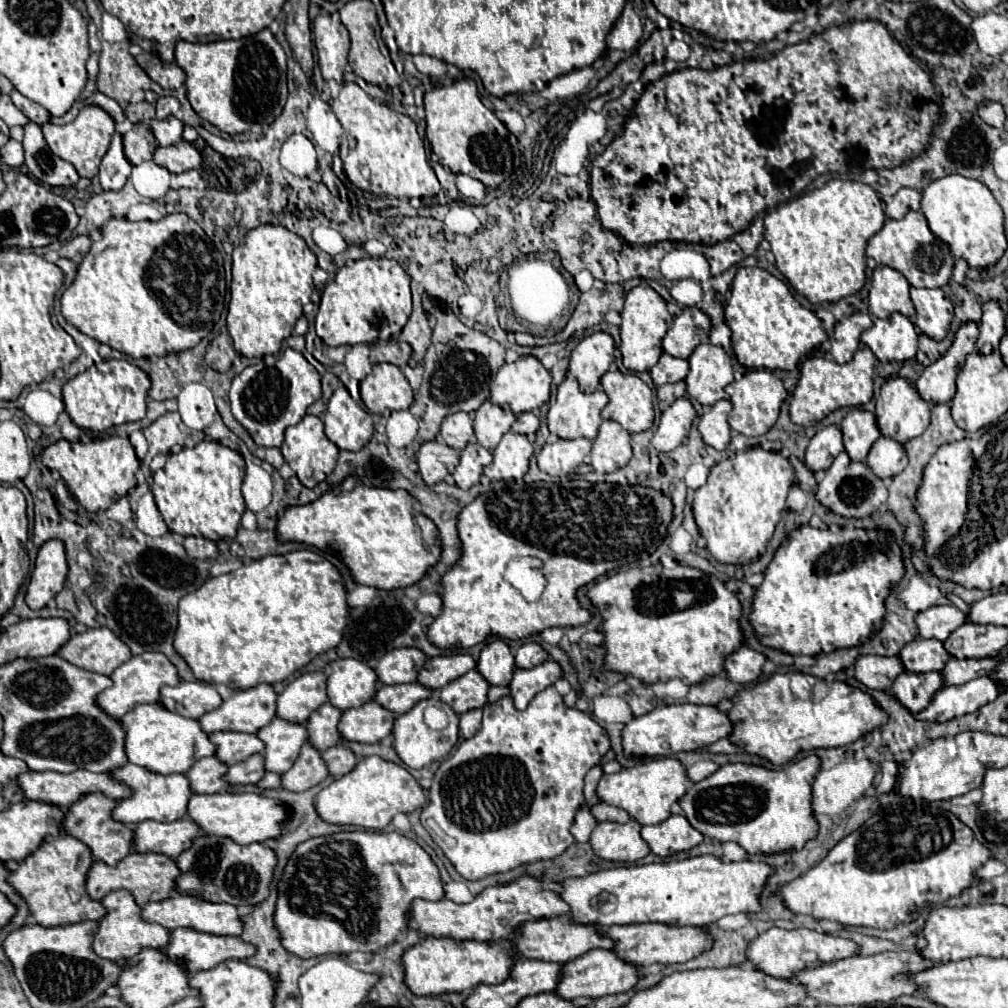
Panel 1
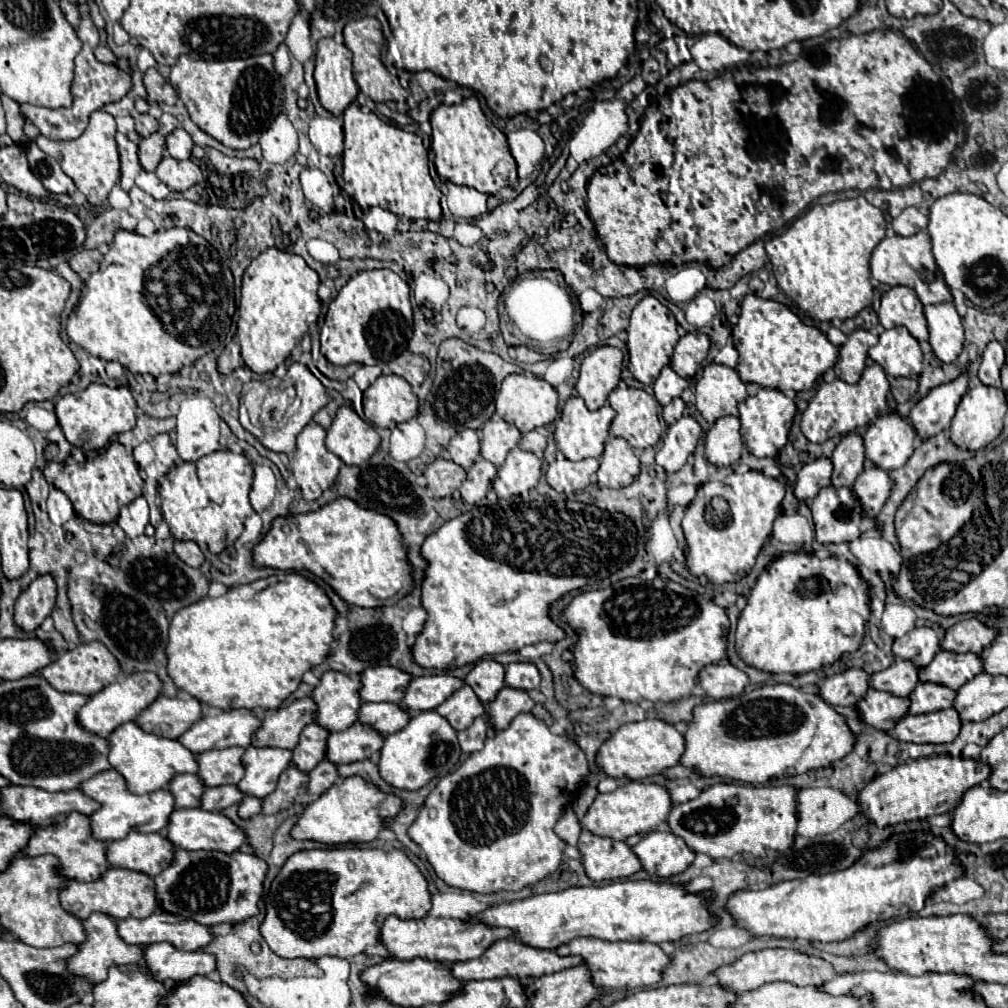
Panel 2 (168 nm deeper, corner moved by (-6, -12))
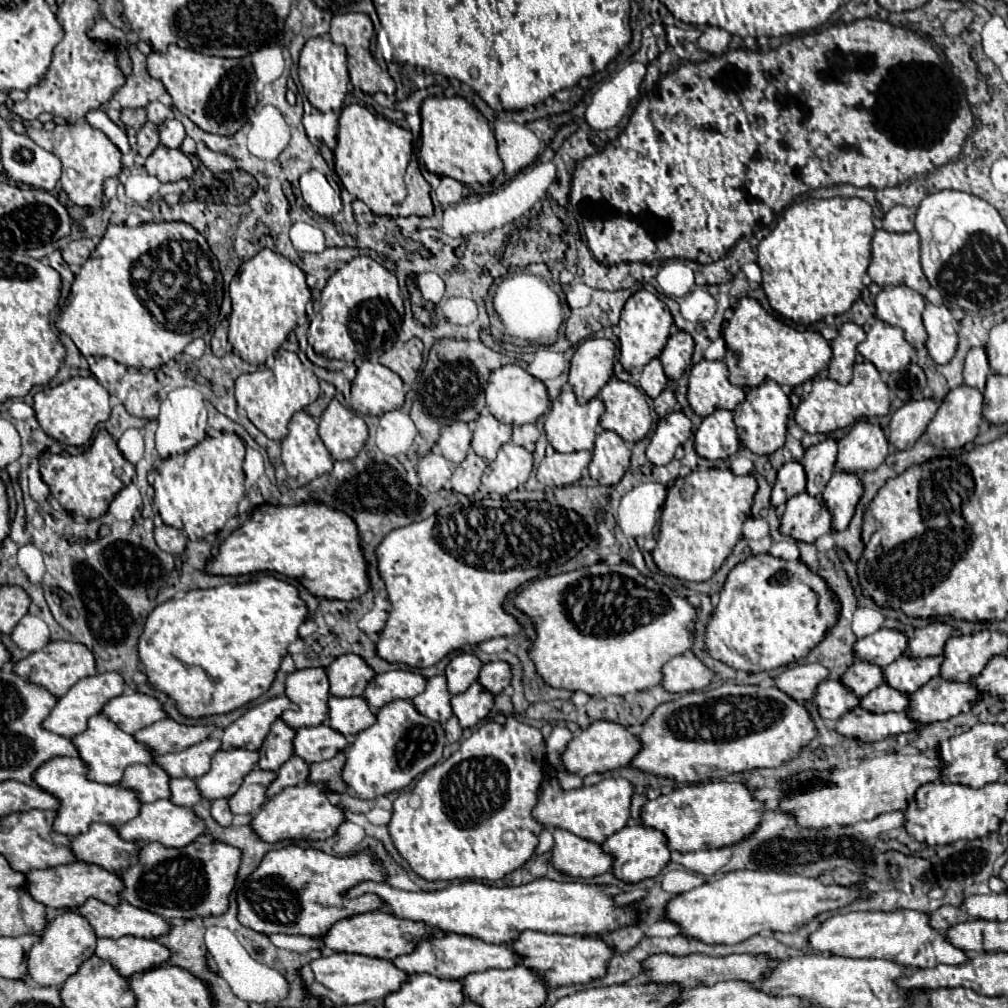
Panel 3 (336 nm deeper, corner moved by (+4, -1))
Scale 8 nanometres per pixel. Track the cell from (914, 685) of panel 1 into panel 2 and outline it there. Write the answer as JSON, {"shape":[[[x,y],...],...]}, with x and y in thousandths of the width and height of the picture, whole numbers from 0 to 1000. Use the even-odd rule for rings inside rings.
{"shape":[[[862,683],[860,688],[848,698],[848,702],[852,704],[854,714],[858,718],[872,724],[880,724],[886,722],[888,714],[900,710],[902,694]]]}

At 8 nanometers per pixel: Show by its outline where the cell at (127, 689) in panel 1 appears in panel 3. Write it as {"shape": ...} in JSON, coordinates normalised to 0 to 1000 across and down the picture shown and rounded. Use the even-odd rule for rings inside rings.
{"shape":[[[108,666],[108,668],[98,668],[92,672],[84,672],[78,678],[74,678],[55,699],[55,703],[49,707],[49,711],[43,715],[43,721],[64,729],[64,731],[74,731],[78,727],[82,727],[86,723],[86,715],[88,711],[96,709],[102,705],[102,701],[106,699],[106,695],[110,695],[112,691],[122,689],[124,686],[124,674],[120,672],[120,668],[116,666]]]}

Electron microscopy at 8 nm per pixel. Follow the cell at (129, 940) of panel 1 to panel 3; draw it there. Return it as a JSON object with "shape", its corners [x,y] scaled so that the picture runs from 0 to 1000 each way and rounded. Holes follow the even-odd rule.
{"shape":[[[63,904],[49,914],[49,920],[41,928],[41,936],[33,938],[33,941],[29,943],[27,947],[29,967],[39,977],[61,975],[66,969],[74,967],[76,961],[88,949],[94,947],[94,939],[96,939],[96,926],[90,920],[90,916],[78,904]]]}

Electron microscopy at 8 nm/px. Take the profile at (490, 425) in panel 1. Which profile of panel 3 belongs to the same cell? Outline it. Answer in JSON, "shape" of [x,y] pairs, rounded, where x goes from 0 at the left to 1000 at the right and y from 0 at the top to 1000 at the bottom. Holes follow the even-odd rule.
{"shape":[[[479,408],[471,416],[471,428],[467,443],[475,453],[481,453],[485,457],[491,455],[493,445],[507,436],[507,424],[493,418],[487,410]]]}

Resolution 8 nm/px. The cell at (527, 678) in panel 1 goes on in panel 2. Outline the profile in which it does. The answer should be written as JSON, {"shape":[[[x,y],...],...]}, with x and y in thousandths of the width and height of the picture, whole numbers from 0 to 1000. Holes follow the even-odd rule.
{"shape":[[[501,681],[493,687],[491,694],[481,700],[479,710],[481,710],[483,718],[487,718],[489,724],[499,724],[505,720],[505,716],[515,706],[525,706],[527,702],[529,702],[529,694],[525,692],[523,687]]]}

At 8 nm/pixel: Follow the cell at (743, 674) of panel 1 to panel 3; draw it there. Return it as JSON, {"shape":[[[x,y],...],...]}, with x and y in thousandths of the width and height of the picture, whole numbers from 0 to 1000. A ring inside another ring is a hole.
{"shape":[[[684,646],[684,648],[672,650],[664,658],[660,658],[656,680],[666,688],[697,686],[699,682],[703,682],[707,672],[709,672],[709,668]]]}

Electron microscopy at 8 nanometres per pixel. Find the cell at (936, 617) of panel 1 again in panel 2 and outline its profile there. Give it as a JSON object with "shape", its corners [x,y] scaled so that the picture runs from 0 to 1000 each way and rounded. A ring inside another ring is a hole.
{"shape":[[[906,623],[886,637],[886,651],[906,657],[910,663],[920,661],[932,647],[930,629],[924,623]]]}

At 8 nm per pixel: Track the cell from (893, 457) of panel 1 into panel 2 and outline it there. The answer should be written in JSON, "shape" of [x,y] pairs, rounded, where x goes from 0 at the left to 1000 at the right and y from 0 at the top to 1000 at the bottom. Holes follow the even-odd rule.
{"shape":[[[860,458],[844,486],[848,488],[852,500],[856,500],[856,512],[866,514],[874,508],[876,500],[884,490],[884,484],[886,484],[886,476],[882,474],[882,470]]]}

